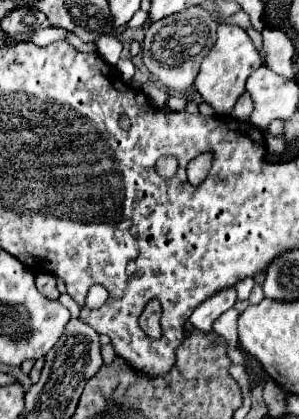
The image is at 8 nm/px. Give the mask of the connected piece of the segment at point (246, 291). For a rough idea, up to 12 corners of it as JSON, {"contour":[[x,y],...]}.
{"contour":[[243,278],[237,282],[239,300],[249,298],[253,278]]}

